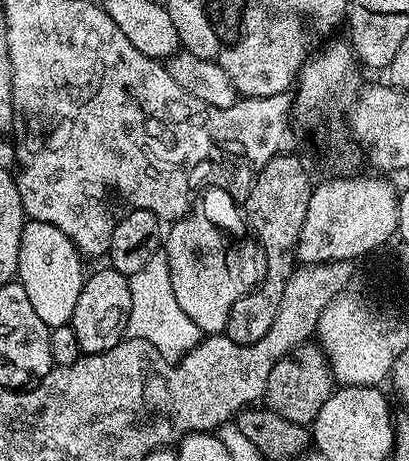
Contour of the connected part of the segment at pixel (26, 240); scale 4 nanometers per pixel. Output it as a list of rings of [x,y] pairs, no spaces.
[[[26,221],[20,236],[17,278],[35,312],[50,329],[68,325],[72,321],[75,303],[85,279],[81,261],[80,250],[61,229],[47,221]]]

